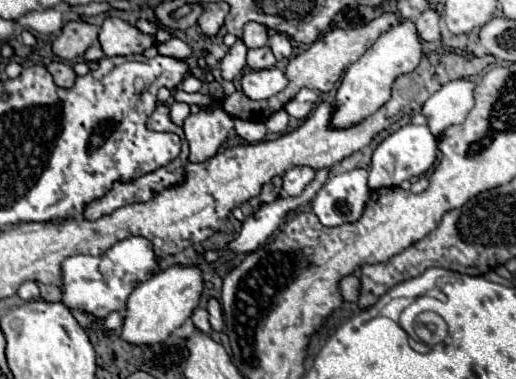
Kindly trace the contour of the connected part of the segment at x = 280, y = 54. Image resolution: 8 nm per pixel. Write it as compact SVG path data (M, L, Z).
M272 32L270 34L270 48L274 52L274 56L282 62L284 58L290 58L294 48L292 48L292 40L286 36L286 34L280 34L280 32Z

